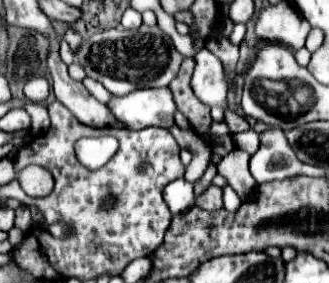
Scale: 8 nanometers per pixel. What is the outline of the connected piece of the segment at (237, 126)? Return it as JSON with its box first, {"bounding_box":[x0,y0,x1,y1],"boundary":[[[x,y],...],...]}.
{"bounding_box":[224,108,250,132],"boundary":[[[226,108],[224,116],[226,116],[226,124],[228,124],[230,132],[244,132],[244,130],[248,130],[248,128],[250,128],[250,126],[248,126],[248,122],[246,122],[242,116],[238,116],[236,112],[232,112],[230,108]]]}

